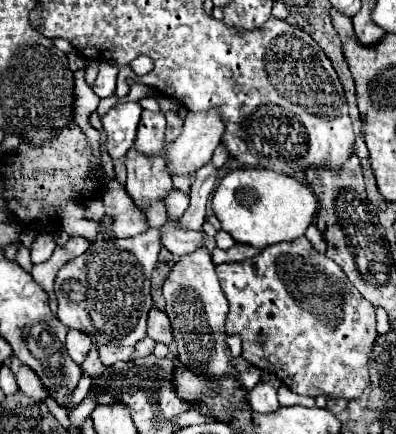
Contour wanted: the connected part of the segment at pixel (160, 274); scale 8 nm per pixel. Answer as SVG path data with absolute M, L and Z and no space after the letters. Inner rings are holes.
M162 248L162 250L160 250L160 260L158 260L158 264L156 264L154 272L152 272L152 300L154 300L154 304L156 304L158 308L164 308L162 284L164 284L164 280L168 278L172 266L174 266L174 260L172 260L172 258L174 258L174 256L172 256L166 248Z

